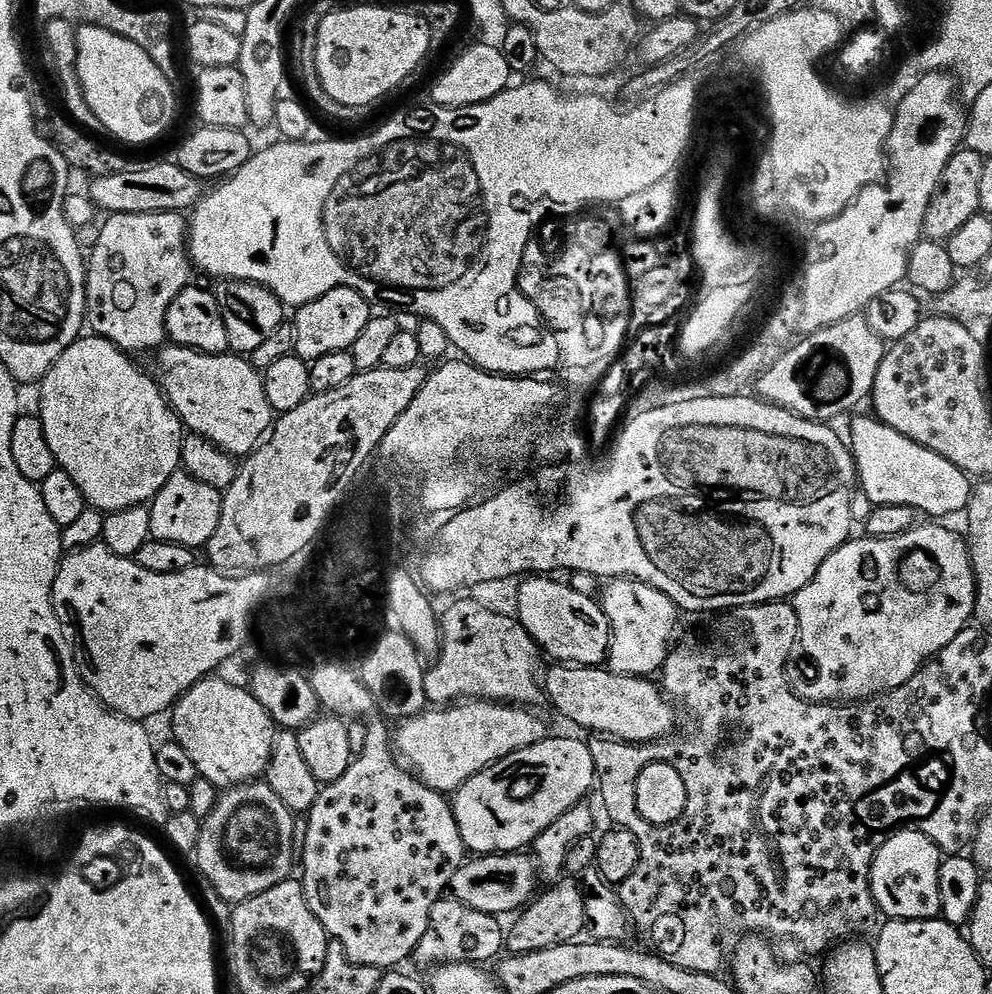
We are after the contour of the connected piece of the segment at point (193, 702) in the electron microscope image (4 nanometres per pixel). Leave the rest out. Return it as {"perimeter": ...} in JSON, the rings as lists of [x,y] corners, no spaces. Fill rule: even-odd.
{"perimeter":[[[213,674],[188,689],[171,709],[172,736],[190,754],[197,773],[221,790],[259,781],[272,760],[272,743],[278,731],[270,714],[247,687],[239,688]]]}

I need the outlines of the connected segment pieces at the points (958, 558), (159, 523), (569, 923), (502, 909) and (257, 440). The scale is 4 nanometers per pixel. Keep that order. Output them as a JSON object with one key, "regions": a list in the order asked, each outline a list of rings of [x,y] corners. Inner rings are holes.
{"regions":[[[[920,522],[916,527],[911,528],[906,534],[898,534],[894,538],[863,538],[864,540],[849,539],[848,543],[842,545],[814,574],[814,578],[806,586],[802,586],[800,593],[794,597],[796,604],[796,624],[800,627],[800,648],[816,663],[817,676],[813,680],[808,680],[802,689],[805,700],[813,701],[817,704],[830,704],[833,702],[859,702],[861,700],[871,700],[877,696],[883,696],[885,692],[894,690],[914,674],[924,667],[933,656],[940,655],[940,651],[958,634],[969,627],[976,611],[976,575],[972,569],[972,556],[968,552],[968,541],[963,535],[951,532],[948,528],[943,528],[940,522]]],[[[177,470],[162,486],[162,490],[150,501],[150,530],[153,540],[174,542],[178,546],[203,549],[208,539],[218,530],[218,518],[222,518],[221,492],[214,490],[214,486],[205,486],[198,482],[198,478],[189,476],[183,470]]],[[[564,878],[559,882],[553,883],[549,892],[541,891],[539,895],[535,897],[515,917],[516,920],[506,932],[506,948],[509,953],[512,954],[526,954],[527,952],[533,952],[534,950],[546,950],[550,946],[558,946],[559,944],[571,944],[581,935],[580,931],[585,931],[586,921],[584,919],[584,890],[583,887],[575,879]]],[[[527,851],[501,852],[490,856],[477,855],[465,862],[458,874],[454,874],[450,896],[451,899],[462,902],[474,910],[482,910],[482,914],[504,918],[507,912],[519,913],[537,895],[536,883],[541,883],[541,880],[536,857]]],[[[169,343],[151,353],[150,360],[152,360],[152,368],[150,367],[152,379],[164,393],[168,405],[184,421],[184,427],[188,432],[197,432],[202,438],[214,442],[214,446],[230,453],[234,458],[246,458],[255,448],[260,447],[274,423],[274,413],[270,402],[266,402],[263,375],[257,372],[243,355],[215,356],[195,352],[192,348],[183,348],[181,344]]]]}

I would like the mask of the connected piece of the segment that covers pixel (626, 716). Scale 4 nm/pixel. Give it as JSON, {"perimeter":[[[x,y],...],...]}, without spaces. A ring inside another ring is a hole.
{"perimeter":[[[552,666],[542,676],[542,688],[552,704],[564,716],[569,716],[580,728],[589,728],[592,734],[604,738],[624,740],[627,744],[650,744],[673,735],[676,712],[673,701],[651,679],[642,676],[619,676],[604,666]]]}

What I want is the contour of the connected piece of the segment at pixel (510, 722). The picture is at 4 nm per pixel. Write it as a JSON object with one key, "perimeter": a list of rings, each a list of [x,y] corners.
{"perimeter":[[[491,700],[440,706],[403,721],[397,732],[395,729],[394,748],[399,759],[423,784],[436,792],[452,794],[482,769],[546,739],[547,726],[532,712],[535,711],[524,706]]]}

